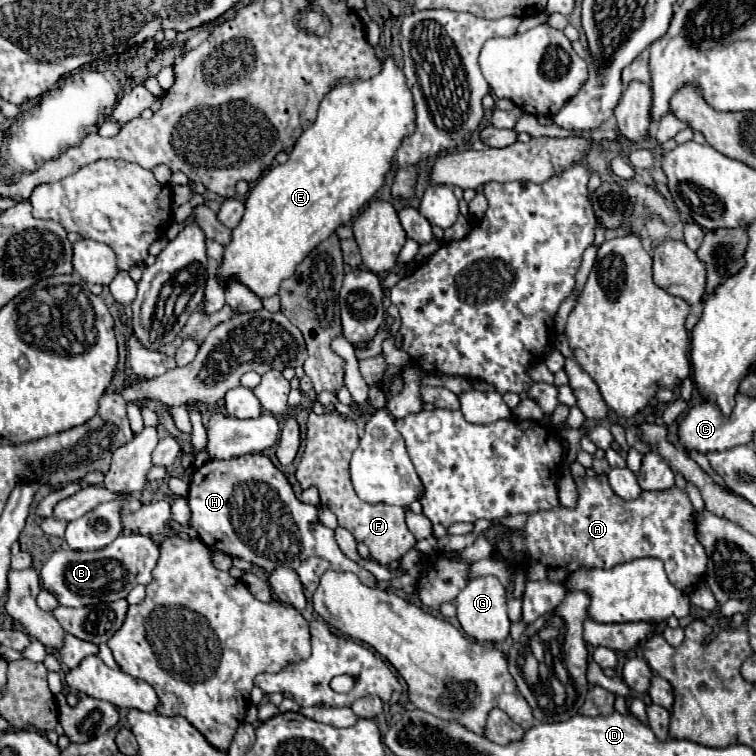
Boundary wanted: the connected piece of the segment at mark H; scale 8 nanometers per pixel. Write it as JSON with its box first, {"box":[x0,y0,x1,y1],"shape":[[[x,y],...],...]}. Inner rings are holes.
{"box":[185,453,377,591],"shape":[[[249,453],[241,455],[237,459],[209,459],[201,467],[197,467],[189,481],[189,493],[187,493],[191,519],[185,527],[199,533],[199,539],[215,553],[225,553],[231,557],[241,557],[253,565],[263,567],[267,573],[275,571],[277,567],[289,567],[293,569],[303,587],[307,591],[315,591],[319,585],[319,577],[323,571],[353,571],[365,585],[377,585],[377,579],[367,569],[359,567],[351,559],[347,559],[333,537],[333,531],[323,527],[317,521],[317,507],[303,503],[297,493],[293,491],[287,477],[279,471],[273,461],[263,453]]]}

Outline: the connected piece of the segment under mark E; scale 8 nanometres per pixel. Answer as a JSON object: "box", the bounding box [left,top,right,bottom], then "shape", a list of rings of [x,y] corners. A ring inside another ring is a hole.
{"box":[217,59,415,299],"shape":[[[393,59],[383,61],[379,75],[367,81],[357,79],[355,83],[339,85],[329,91],[319,105],[315,123],[297,139],[289,153],[289,161],[267,169],[267,173],[249,191],[243,219],[231,231],[231,241],[225,245],[223,261],[217,269],[217,281],[221,287],[225,289],[229,279],[237,279],[259,299],[275,295],[281,281],[295,273],[297,263],[301,263],[323,239],[335,233],[337,227],[349,223],[353,215],[357,215],[357,211],[377,193],[401,139],[415,129],[413,117],[411,91],[405,85],[403,71],[393,63]]]}

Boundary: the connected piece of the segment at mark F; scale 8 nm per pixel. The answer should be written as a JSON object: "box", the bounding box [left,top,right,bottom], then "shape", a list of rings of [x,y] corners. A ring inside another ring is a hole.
{"box":[297,413,415,567],"shape":[[[309,413],[307,421],[307,445],[305,453],[297,465],[297,481],[303,489],[315,485],[319,489],[321,503],[327,505],[339,519],[339,525],[353,533],[353,537],[359,543],[365,543],[369,547],[371,559],[387,567],[391,561],[397,561],[403,557],[413,545],[415,537],[409,533],[405,525],[405,509],[403,507],[389,507],[385,503],[365,503],[357,497],[351,479],[349,479],[349,459],[351,453],[357,449],[359,437],[357,437],[357,425],[339,413],[323,413],[315,415]],[[309,437],[317,437],[313,441],[313,459],[309,459]]]}

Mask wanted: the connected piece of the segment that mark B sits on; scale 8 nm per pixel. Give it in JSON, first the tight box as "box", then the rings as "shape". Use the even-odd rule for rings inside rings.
{"box":[41,533,159,607],"shape":[[[125,533],[119,535],[111,545],[101,551],[73,551],[59,549],[41,569],[43,589],[51,591],[61,605],[85,607],[93,603],[111,603],[125,599],[127,593],[137,585],[151,583],[151,571],[159,559],[159,545],[147,535]]]}

